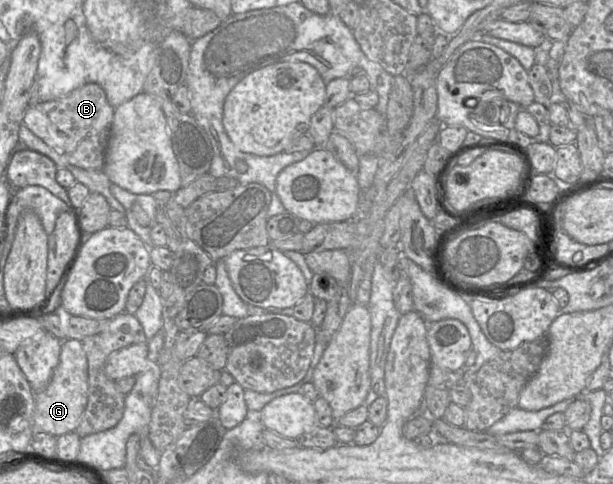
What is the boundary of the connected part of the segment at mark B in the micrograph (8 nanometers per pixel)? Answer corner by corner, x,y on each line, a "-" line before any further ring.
88,83
61,98
30,105
23,123
70,164
103,171
114,111
104,90
98,84

